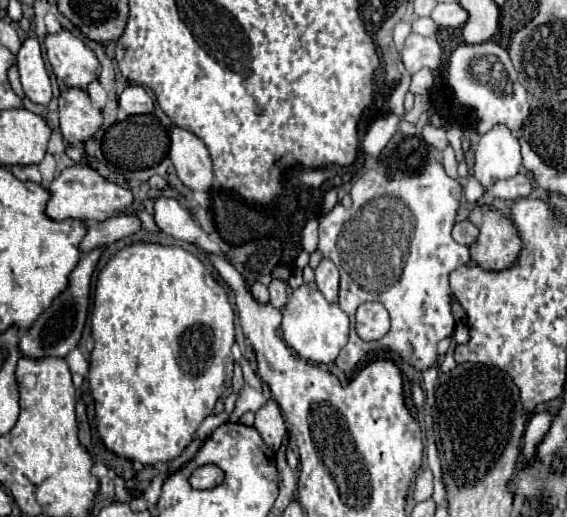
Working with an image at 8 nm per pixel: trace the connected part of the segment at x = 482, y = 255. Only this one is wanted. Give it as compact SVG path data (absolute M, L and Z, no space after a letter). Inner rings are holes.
M475 205L467 219L477 225L479 233L475 237L475 243L471 243L471 259L467 265L475 265L487 271L499 271L499 269L509 269L511 265L515 265L515 261L519 261L519 253L523 251L523 241L519 237L519 231L515 229L515 225L511 225L509 217L503 211L497 211L493 205Z

